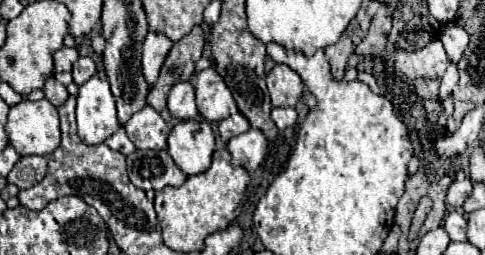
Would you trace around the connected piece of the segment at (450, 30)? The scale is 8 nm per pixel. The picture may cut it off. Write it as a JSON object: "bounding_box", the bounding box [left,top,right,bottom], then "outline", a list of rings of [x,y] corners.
{"bounding_box":[441,23,469,63],"outline":[[[447,23],[441,33],[441,43],[453,63],[457,63],[469,43],[469,35],[463,27],[457,27],[455,23]]]}

